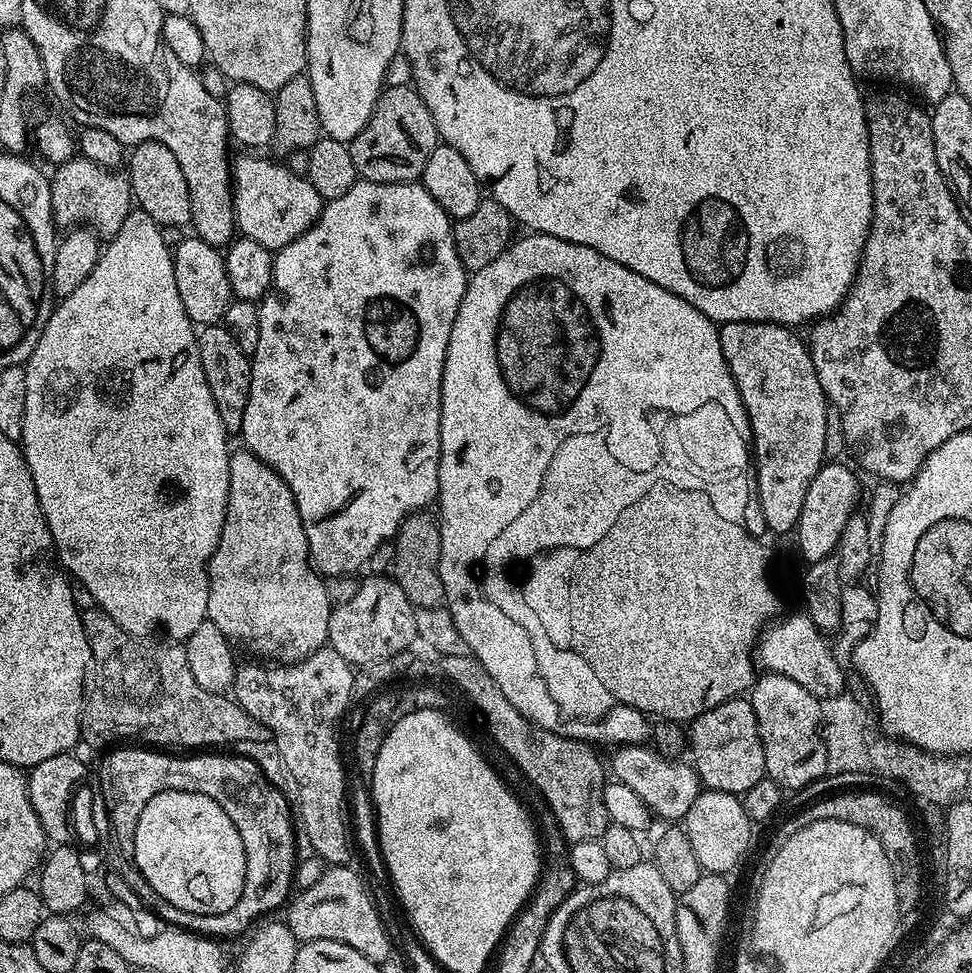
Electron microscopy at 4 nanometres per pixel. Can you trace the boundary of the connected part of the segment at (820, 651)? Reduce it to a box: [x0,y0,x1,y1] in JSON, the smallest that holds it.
[758,611,846,698]

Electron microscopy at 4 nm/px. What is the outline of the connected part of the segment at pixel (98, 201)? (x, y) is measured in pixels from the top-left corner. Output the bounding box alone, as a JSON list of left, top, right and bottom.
[51,158,133,238]

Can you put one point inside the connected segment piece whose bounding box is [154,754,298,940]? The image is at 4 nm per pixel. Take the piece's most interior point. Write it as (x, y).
(261, 813)

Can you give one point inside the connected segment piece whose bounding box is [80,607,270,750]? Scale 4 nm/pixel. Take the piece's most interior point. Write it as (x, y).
(138, 691)

